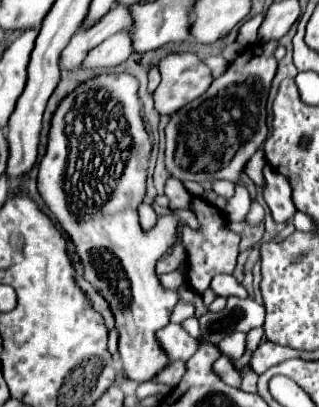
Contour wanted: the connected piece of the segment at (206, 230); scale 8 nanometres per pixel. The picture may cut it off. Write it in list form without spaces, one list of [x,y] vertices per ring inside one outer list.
[[[170,177],[166,181],[166,197],[170,199],[170,209],[192,209],[200,221],[200,229],[194,231],[190,227],[184,227],[182,229],[182,243],[188,251],[188,273],[186,273],[186,279],[188,283],[196,289],[196,291],[204,291],[208,289],[210,281],[214,275],[218,273],[232,273],[234,271],[234,265],[236,265],[236,257],[238,257],[238,243],[240,243],[240,237],[236,237],[236,233],[232,233],[228,227],[226,227],[226,221],[224,221],[224,213],[210,205],[208,201],[200,199],[200,197],[192,197],[182,181]]]

